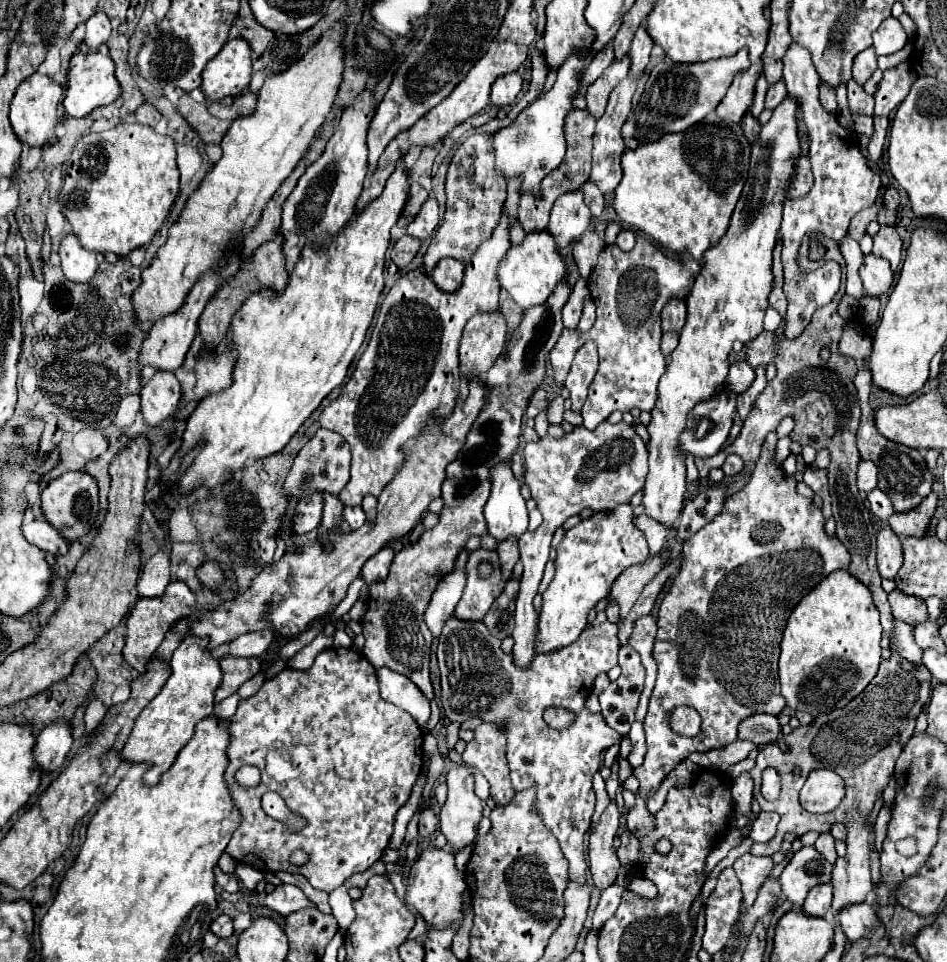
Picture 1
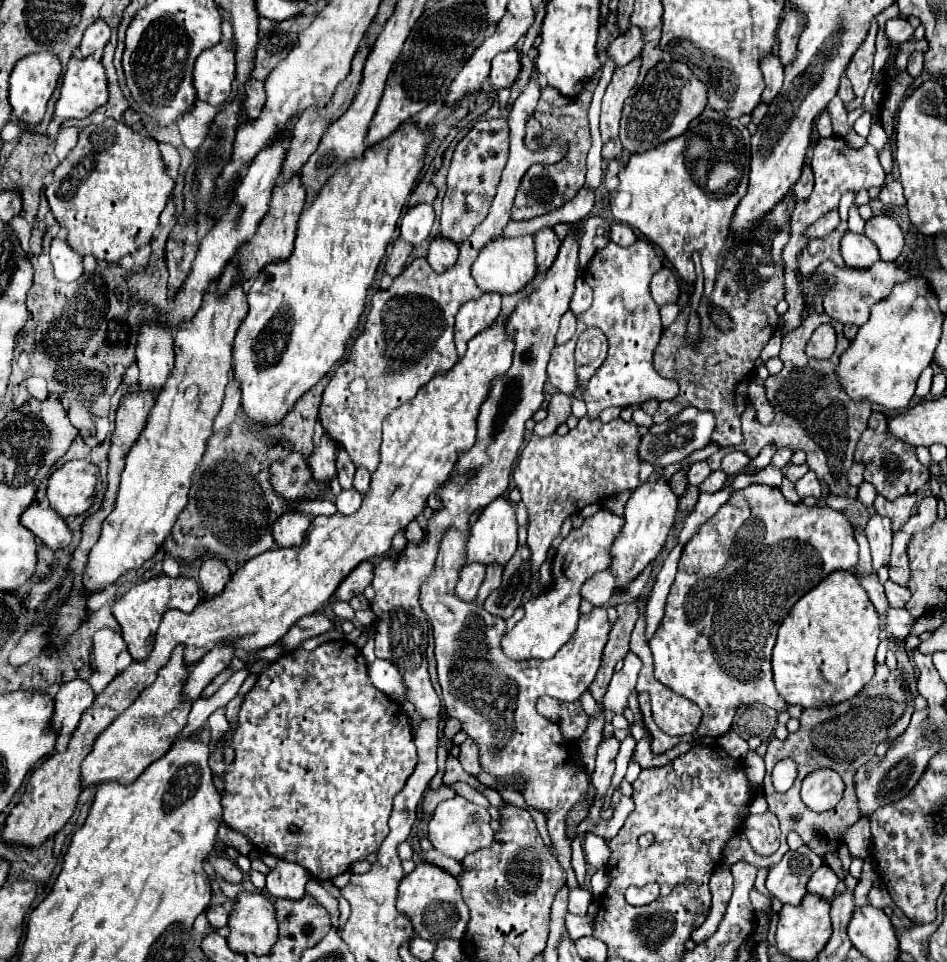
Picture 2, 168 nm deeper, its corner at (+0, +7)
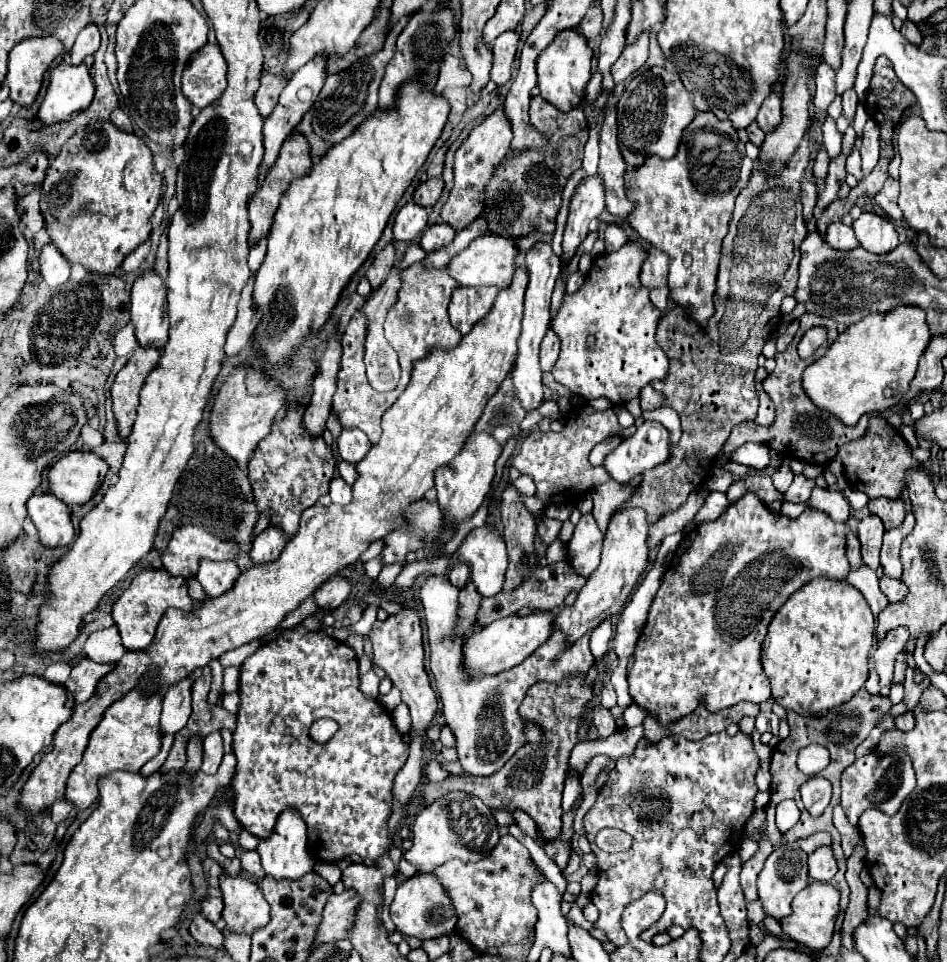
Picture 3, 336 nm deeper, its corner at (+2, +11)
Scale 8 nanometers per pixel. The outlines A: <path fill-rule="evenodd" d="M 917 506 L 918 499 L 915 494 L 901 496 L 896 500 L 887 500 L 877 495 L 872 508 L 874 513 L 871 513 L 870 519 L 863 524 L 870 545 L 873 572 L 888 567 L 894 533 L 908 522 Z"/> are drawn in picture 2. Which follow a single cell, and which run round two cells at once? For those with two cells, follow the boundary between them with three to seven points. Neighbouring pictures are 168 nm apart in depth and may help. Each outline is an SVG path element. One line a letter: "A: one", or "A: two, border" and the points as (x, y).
A: two, border (873, 513), (886, 516), (894, 532)

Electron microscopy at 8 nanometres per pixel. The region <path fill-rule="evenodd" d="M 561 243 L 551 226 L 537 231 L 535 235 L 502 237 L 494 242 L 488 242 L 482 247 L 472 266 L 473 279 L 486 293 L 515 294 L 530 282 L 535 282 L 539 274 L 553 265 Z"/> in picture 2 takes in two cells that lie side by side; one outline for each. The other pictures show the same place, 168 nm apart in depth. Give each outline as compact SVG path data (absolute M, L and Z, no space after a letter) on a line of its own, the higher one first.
M548 226L535 233L534 242L538 273L542 274L553 265L562 241L555 234L555 230Z
M534 235L500 238L488 242L472 266L473 279L486 293L515 294L539 278Z

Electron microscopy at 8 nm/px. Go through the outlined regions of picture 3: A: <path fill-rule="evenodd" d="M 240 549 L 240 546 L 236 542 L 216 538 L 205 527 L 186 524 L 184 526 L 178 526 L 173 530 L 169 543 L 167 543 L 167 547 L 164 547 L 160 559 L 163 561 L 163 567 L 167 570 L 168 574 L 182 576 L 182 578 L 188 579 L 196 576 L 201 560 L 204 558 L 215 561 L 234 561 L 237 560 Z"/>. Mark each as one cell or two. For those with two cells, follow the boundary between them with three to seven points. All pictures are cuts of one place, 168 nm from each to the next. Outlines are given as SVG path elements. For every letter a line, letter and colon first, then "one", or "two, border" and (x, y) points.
A: one

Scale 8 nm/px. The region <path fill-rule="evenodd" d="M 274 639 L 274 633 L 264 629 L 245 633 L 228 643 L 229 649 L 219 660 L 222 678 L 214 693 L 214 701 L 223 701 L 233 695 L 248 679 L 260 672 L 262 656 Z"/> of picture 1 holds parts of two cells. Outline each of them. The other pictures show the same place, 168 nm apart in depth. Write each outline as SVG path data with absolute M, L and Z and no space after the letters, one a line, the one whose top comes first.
M268 629L245 633L230 641L225 656L236 658L260 658L263 659L265 651L274 641L273 632Z
M224 656L219 660L222 671L221 683L214 693L214 701L219 702L233 695L248 679L260 672L262 659L236 658Z

